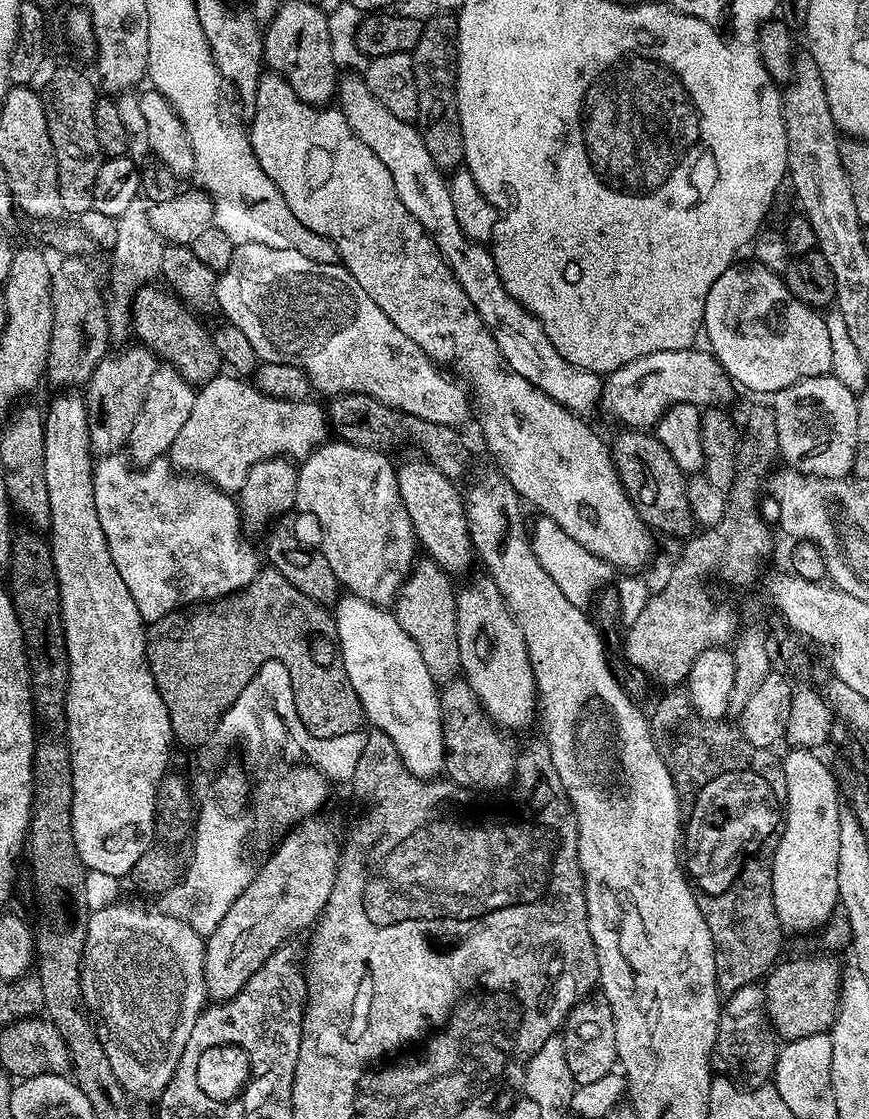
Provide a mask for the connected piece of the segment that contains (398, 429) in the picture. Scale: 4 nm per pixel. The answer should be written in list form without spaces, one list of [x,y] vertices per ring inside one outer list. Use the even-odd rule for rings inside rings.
[[[351,392],[349,396],[331,397],[327,403],[326,415],[331,431],[341,440],[371,446],[377,450],[389,450],[388,448],[394,447],[395,444],[412,443],[423,459],[429,460],[453,482],[459,481],[459,476],[468,464],[468,452],[460,441],[461,433],[455,428],[438,422],[426,422],[426,418],[399,412],[397,408],[387,408],[385,404],[366,394]]]

